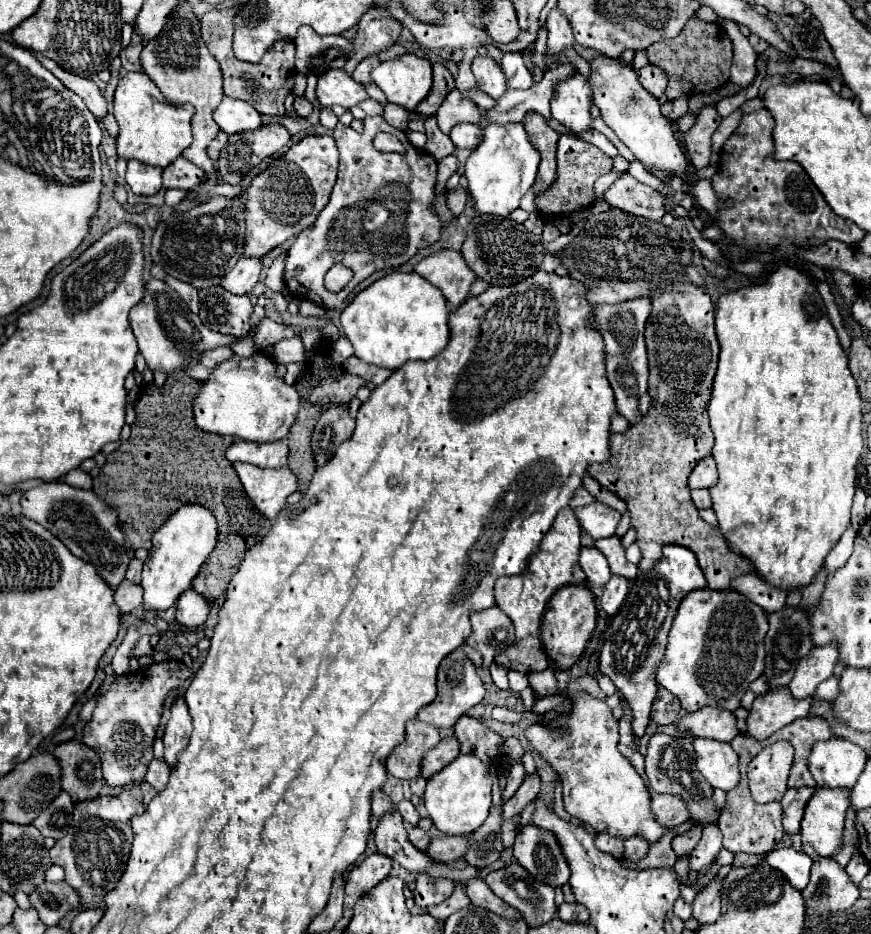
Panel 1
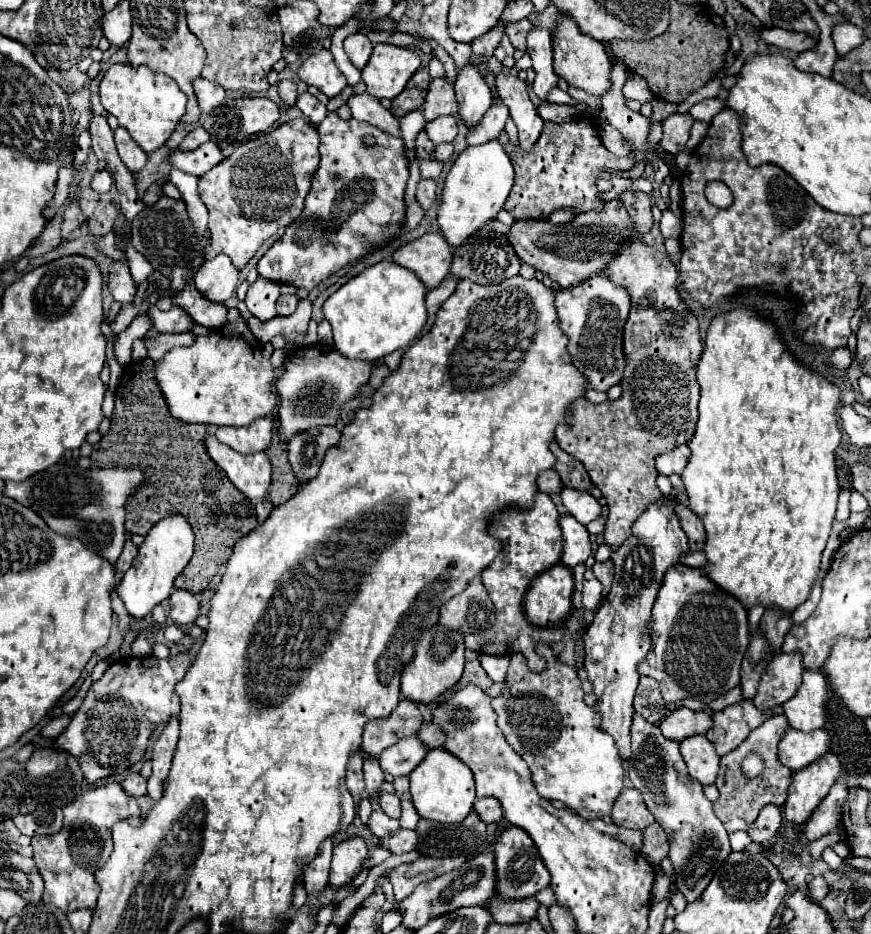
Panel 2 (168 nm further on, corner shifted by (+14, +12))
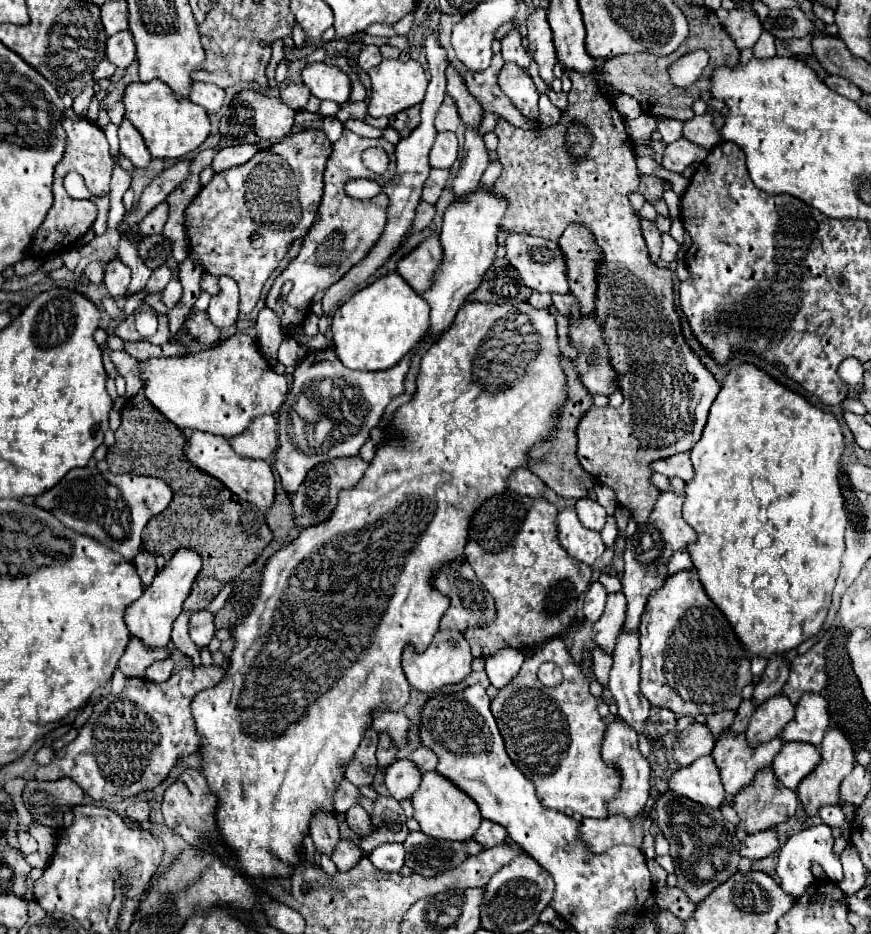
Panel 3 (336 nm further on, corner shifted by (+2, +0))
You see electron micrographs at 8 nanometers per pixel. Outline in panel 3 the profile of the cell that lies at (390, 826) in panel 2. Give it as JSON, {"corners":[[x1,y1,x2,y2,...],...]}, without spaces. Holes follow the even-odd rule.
{"corners":[[352,806,346,812,346,820,348,820,348,826,360,836,368,836,370,832,374,832,374,828,370,824,370,816,366,814,366,810,362,806]]}

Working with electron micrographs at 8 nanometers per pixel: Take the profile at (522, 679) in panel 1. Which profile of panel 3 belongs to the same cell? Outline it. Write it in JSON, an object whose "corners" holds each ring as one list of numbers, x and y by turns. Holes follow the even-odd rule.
{"corners":[[510,648,488,656,486,674,488,674,492,686,502,690,506,684,510,684,510,680,514,680,514,676,518,676,522,662,524,662,524,654,518,650,510,650]]}

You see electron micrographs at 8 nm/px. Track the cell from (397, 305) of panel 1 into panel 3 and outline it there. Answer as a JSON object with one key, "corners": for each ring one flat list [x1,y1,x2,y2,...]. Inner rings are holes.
{"corners":[[390,272,356,292,332,316,332,340,336,354,352,370,388,370,396,366,428,332,430,306,402,276]]}

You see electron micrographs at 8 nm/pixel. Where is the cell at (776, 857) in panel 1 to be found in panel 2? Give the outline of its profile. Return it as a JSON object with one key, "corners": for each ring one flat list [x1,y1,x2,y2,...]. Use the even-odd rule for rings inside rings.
{"corners":[[732,832,730,834,730,844,732,844,734,852,742,852,748,844,752,844,752,840,746,832]]}

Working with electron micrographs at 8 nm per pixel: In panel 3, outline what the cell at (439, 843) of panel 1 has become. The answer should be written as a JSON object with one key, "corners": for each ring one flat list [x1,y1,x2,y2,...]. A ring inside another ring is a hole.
{"corners":[[384,844,384,846,374,848,374,852,370,852,368,858,378,870,400,872,406,860,406,848,404,844]]}

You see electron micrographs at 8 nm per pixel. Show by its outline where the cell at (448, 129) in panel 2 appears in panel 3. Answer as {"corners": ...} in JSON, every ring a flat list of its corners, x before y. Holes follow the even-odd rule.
{"corners":[[440,132,430,150,432,168,450,168,458,158,458,138,454,132]]}

